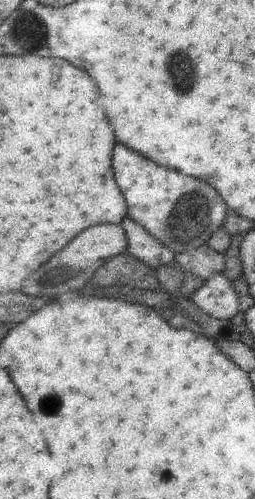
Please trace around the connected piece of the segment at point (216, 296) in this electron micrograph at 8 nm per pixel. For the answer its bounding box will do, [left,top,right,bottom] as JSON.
[190,272,238,321]

